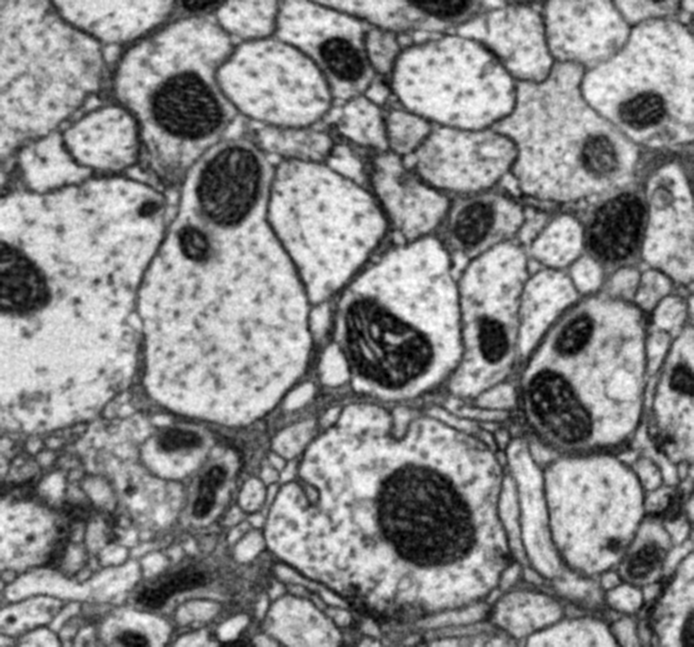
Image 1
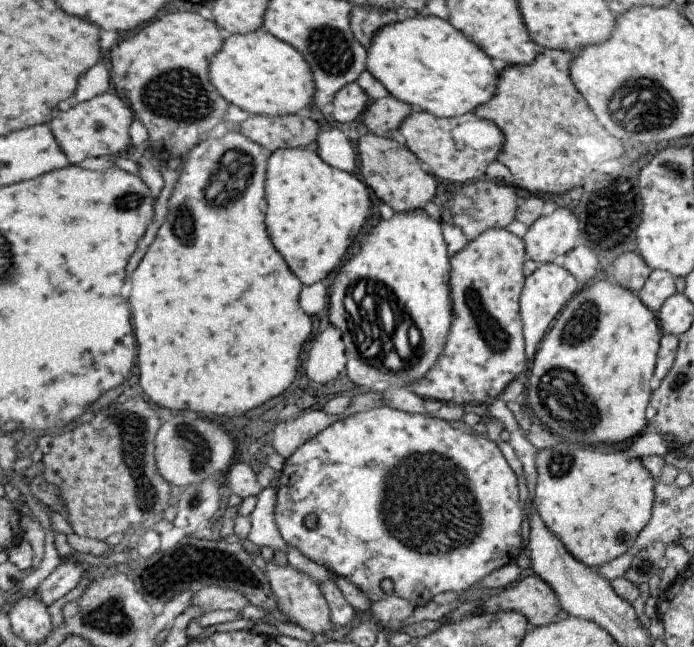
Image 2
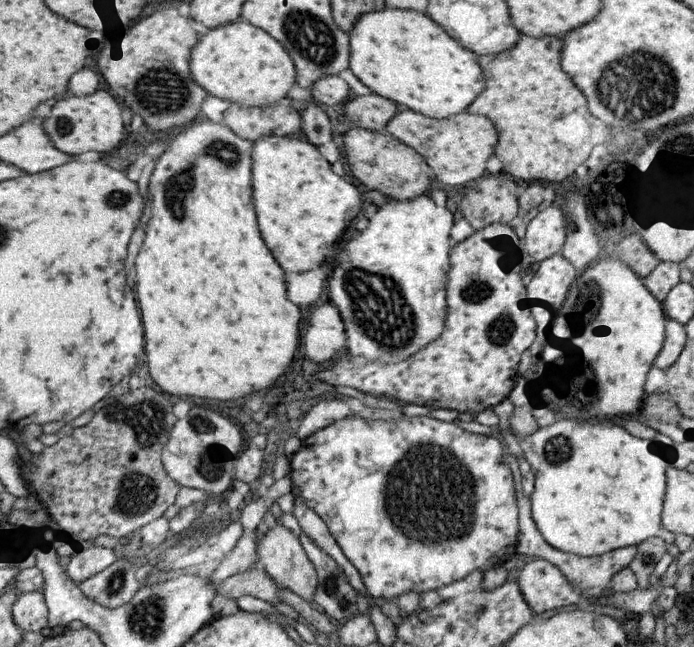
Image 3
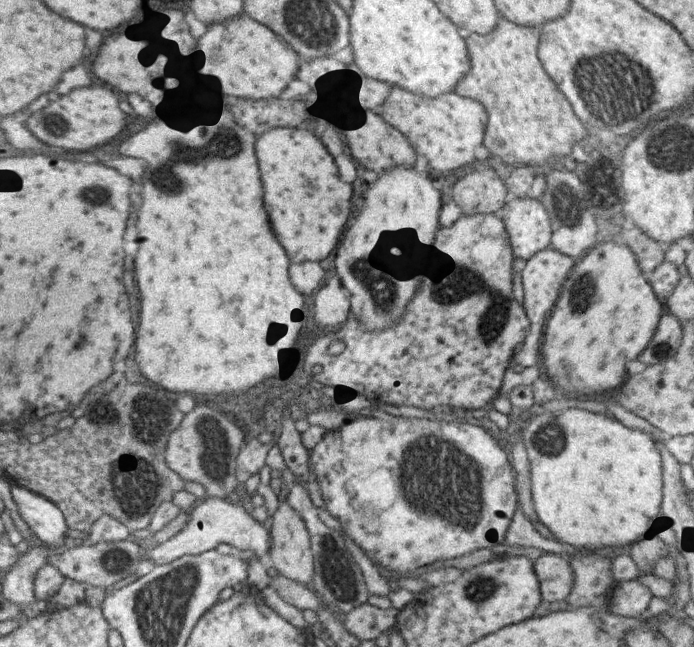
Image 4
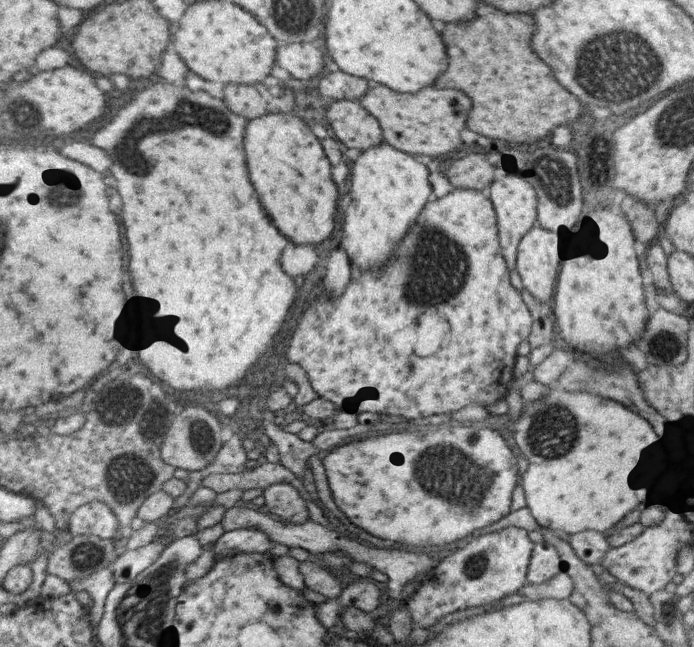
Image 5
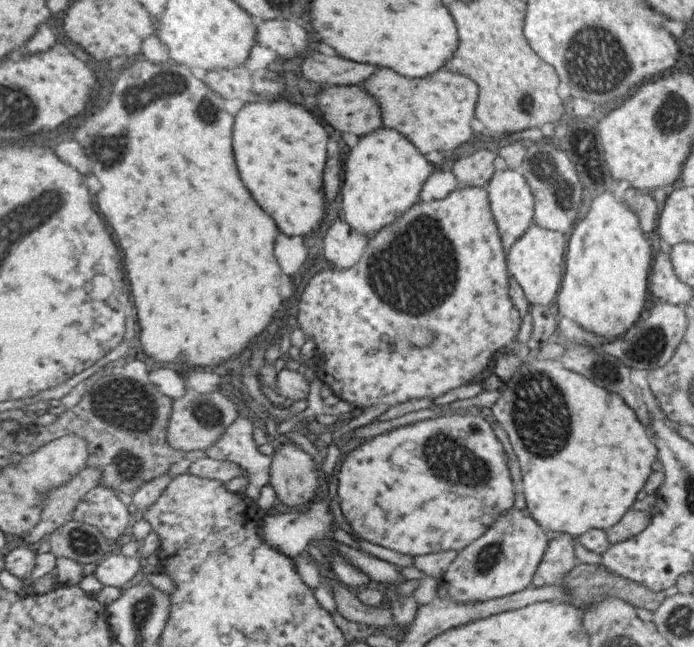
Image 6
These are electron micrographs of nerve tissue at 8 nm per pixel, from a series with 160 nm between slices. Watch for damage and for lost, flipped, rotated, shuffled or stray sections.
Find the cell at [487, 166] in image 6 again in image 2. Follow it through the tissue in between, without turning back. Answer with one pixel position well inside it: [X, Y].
[485, 205]

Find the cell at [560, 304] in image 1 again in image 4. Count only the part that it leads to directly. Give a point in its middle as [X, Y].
[542, 276]

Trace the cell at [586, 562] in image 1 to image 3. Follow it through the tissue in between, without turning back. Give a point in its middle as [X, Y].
[597, 490]

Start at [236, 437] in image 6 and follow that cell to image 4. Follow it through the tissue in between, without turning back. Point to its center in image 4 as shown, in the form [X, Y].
[251, 458]

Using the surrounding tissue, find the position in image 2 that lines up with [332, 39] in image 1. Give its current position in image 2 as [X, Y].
[334, 36]

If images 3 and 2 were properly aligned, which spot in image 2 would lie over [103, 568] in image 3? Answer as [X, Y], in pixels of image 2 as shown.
[99, 561]

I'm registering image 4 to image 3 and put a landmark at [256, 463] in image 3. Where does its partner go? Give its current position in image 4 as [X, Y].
[259, 467]

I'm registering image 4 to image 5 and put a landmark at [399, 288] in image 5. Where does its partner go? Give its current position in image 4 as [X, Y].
[399, 294]

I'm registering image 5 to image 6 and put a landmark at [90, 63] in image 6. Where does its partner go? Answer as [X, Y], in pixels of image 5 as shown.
[84, 70]

